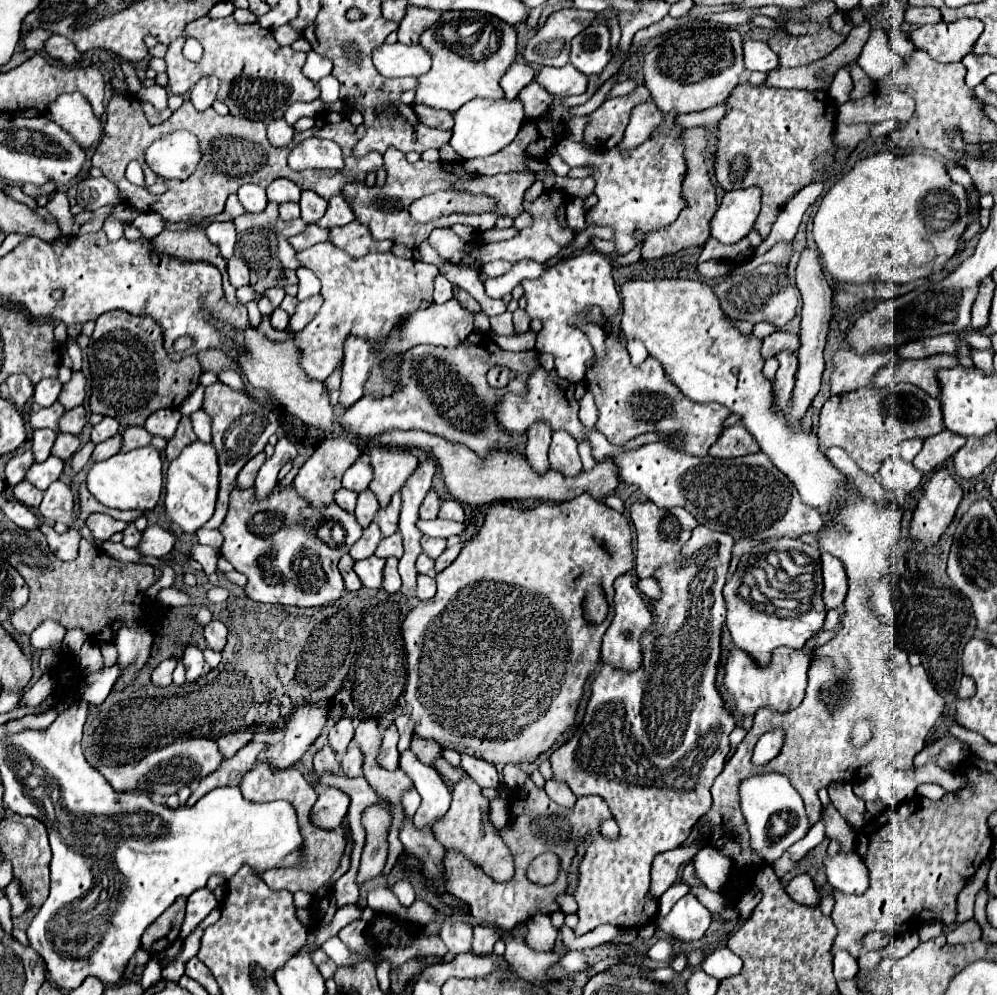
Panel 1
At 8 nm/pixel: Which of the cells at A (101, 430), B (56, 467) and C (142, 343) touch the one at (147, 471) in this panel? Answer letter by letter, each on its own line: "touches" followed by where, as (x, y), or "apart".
A: apart
B: apart
C: apart

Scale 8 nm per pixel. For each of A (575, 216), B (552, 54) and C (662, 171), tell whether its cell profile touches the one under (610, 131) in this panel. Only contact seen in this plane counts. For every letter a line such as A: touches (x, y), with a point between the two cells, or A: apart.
A: apart
B: apart
C: touches (606, 150)

